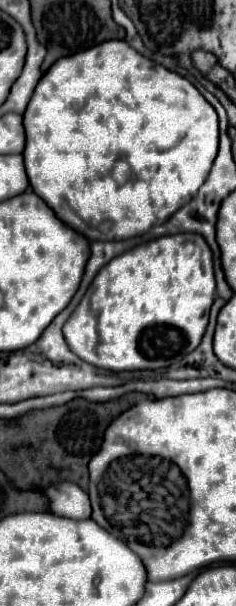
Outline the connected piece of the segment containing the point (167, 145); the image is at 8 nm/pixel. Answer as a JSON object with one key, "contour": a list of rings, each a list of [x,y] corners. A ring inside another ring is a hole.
{"contour":[[[108,40],[104,44],[98,44],[96,48],[88,48],[84,52],[76,52],[72,56],[56,60],[56,64],[48,68],[48,72],[40,78],[38,86],[34,88],[32,100],[24,112],[24,130],[26,130],[26,148],[22,156],[32,190],[56,212],[56,216],[60,216],[60,220],[64,220],[74,230],[84,234],[90,242],[128,240],[148,232],[152,226],[166,222],[174,212],[178,212],[184,204],[188,204],[192,196],[196,196],[200,184],[204,184],[210,166],[218,154],[218,114],[212,108],[212,104],[196,90],[192,82],[164,68],[162,64],[142,56],[124,40]]]}

